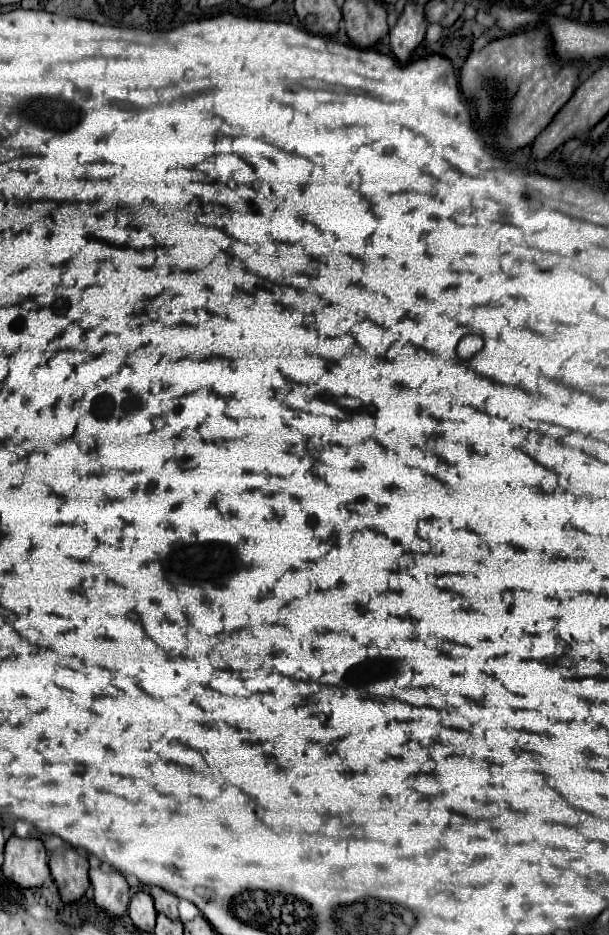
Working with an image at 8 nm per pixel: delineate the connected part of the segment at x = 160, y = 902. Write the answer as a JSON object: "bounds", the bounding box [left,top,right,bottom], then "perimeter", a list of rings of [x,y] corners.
{"bounds":[154,891,178,919],"perimeter":[[[162,891],[160,895],[154,897],[156,903],[156,911],[164,913],[168,919],[178,919],[178,897],[172,893]]]}

